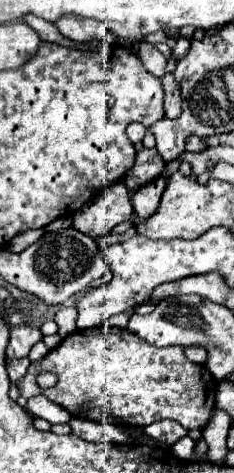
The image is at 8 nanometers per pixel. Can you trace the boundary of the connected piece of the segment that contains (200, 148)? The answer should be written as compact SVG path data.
M190 136L185 141L186 151L194 152L194 154L196 154L196 152L204 152L204 150L208 150L208 148L210 148L210 146L198 136Z

